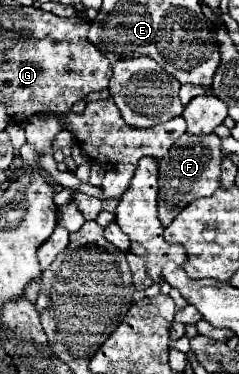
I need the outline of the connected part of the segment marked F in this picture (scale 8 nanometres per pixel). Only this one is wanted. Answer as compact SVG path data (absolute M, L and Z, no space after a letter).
M216 134L196 136L196 146L172 146L168 154L158 160L158 214L164 226L168 226L182 208L202 196L212 196L220 188L220 164L222 140Z

